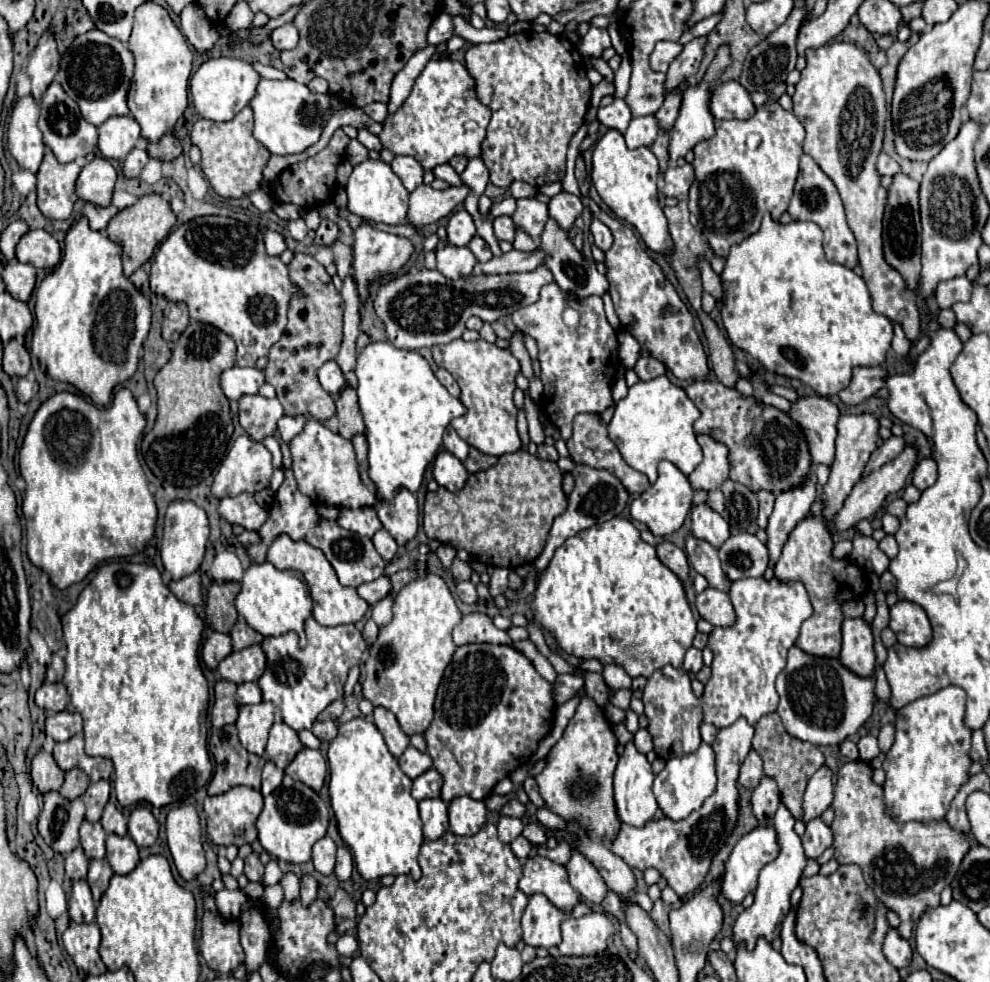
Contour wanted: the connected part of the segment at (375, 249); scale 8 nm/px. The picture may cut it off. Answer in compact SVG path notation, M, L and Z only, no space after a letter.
M360 225L354 243L354 271L358 279L360 299L368 297L368 283L384 273L396 273L412 255L412 241L394 233Z

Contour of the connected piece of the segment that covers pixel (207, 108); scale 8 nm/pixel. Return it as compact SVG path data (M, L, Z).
M210 57L190 79L190 93L194 109L200 117L212 121L230 121L236 117L256 95L256 85L260 77L254 67L242 59L232 57Z

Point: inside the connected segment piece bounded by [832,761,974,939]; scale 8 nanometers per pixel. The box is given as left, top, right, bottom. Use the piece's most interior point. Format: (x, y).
(907, 866)

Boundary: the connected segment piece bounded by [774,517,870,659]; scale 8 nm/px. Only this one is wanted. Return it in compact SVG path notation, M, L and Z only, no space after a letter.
M812 517L812 519L802 519L802 523L796 525L796 529L790 533L780 561L774 567L774 577L780 583L792 583L792 581L800 581L804 583L814 613L808 621L802 623L802 631L800 637L796 641L796 645L814 657L830 657L830 659L838 659L840 649L842 649L842 603L850 601L850 599L860 599L866 589L868 589L868 577L864 577L862 569L858 569L852 561L846 559L834 559L832 557L832 537L830 531L826 529L826 525Z

